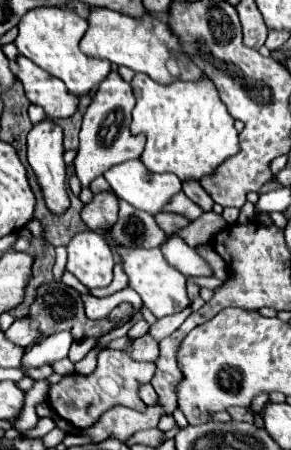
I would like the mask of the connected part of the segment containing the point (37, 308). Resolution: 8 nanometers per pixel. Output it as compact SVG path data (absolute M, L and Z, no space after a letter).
M51 281L43 287L37 289L37 299L35 303L31 305L31 313L29 317L37 321L39 325L39 331L43 335L53 335L53 333L59 333L59 331L69 331L73 335L75 341L79 339L85 339L85 337L99 337L99 335L105 335L117 321L121 321L125 315L131 313L131 305L129 303L121 303L117 305L107 317L103 319L97 319L97 321L91 321L87 319L85 315L85 309L83 309L83 301L79 299L77 291L63 285L63 283L57 283L57 281Z

